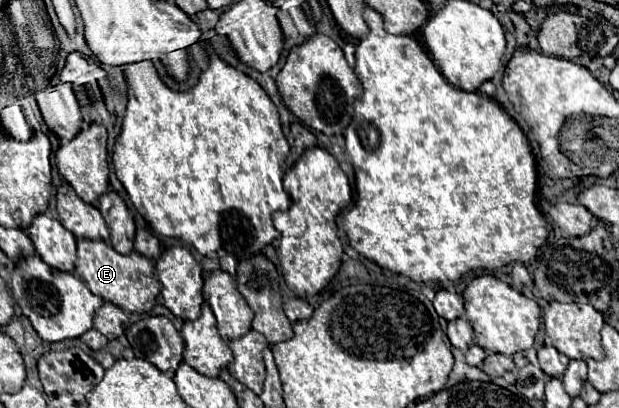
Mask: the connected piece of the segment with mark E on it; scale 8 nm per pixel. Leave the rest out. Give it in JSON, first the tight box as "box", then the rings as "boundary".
{"box":[75,239,161,313],"boundary":[[[77,239],[75,275],[85,281],[91,293],[103,297],[109,303],[115,303],[129,313],[149,313],[157,303],[157,293],[161,291],[157,289],[161,283],[151,259],[139,255],[137,251],[121,255],[105,241]]]}

